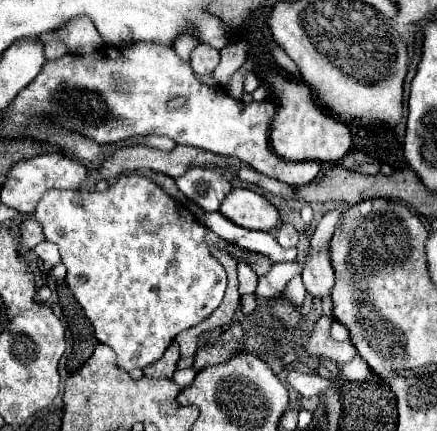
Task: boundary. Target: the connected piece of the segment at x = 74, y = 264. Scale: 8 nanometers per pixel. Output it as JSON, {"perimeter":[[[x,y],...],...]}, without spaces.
{"perimeter":[[[123,175],[103,193],[49,189],[33,217],[41,223],[45,239],[59,247],[71,293],[91,321],[95,337],[115,351],[117,367],[123,371],[145,369],[159,361],[181,331],[195,327],[221,305],[227,289],[227,273],[223,265],[211,257],[211,245],[217,245],[217,249],[233,247],[241,253],[241,247],[215,237],[187,207],[177,205],[159,185],[141,175]]]}

